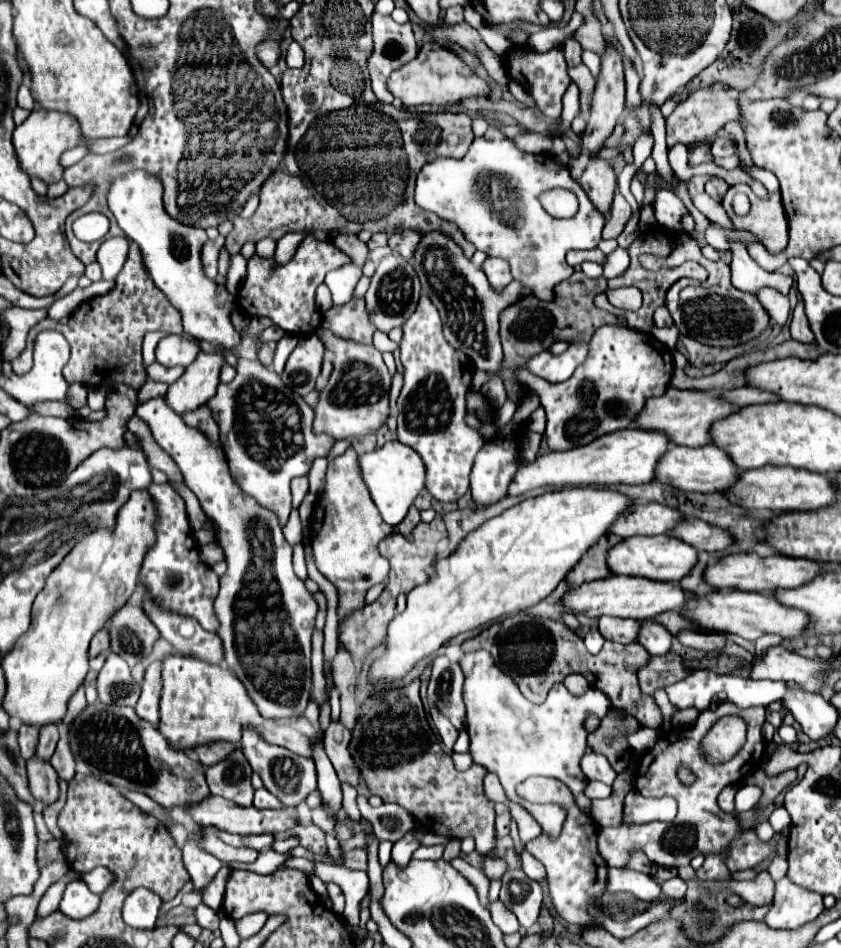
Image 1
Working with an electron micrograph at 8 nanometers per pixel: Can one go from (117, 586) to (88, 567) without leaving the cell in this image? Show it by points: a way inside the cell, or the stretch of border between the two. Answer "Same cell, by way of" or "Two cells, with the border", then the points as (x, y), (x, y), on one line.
Same cell, by way of (103, 573)

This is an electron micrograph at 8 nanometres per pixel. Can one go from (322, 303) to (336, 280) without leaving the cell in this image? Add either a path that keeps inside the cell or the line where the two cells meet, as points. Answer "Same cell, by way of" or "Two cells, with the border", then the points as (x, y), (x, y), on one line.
Two cells, with the border (324, 282), (325, 285), (327, 285), (327, 287), (329, 288), (329, 291), (332, 295), (332, 307)

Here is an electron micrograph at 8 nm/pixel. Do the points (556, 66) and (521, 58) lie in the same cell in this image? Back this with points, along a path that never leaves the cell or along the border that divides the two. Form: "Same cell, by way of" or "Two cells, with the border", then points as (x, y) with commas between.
Same cell, by way of (539, 62)

